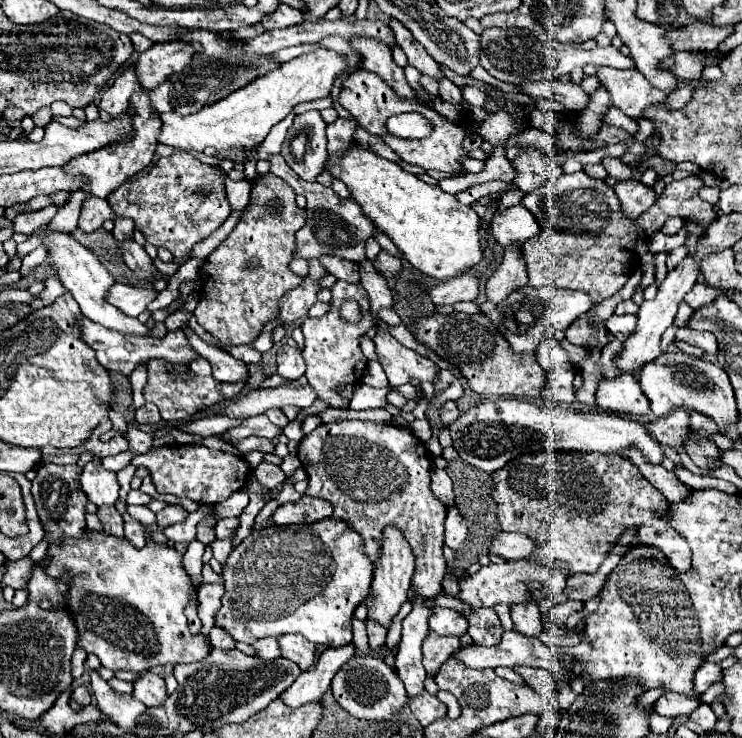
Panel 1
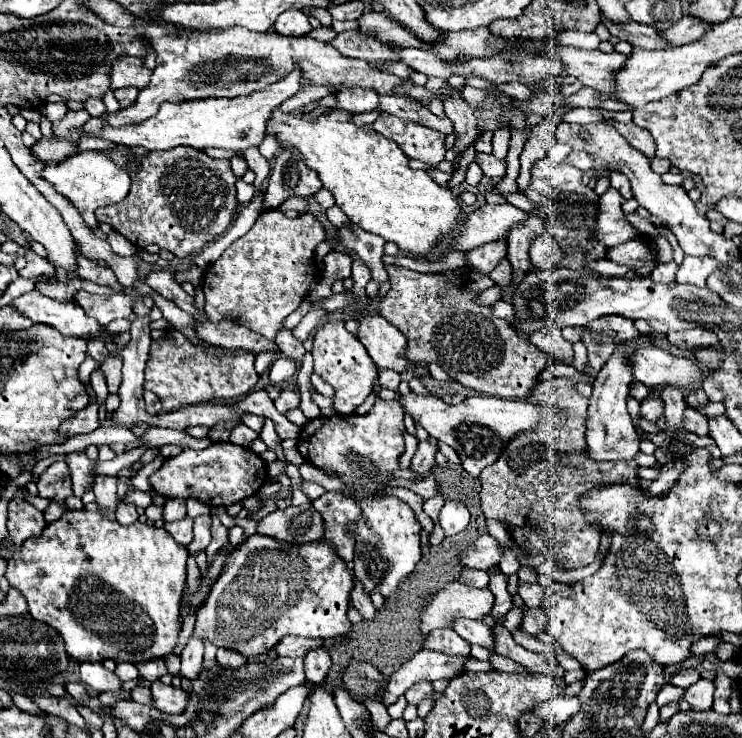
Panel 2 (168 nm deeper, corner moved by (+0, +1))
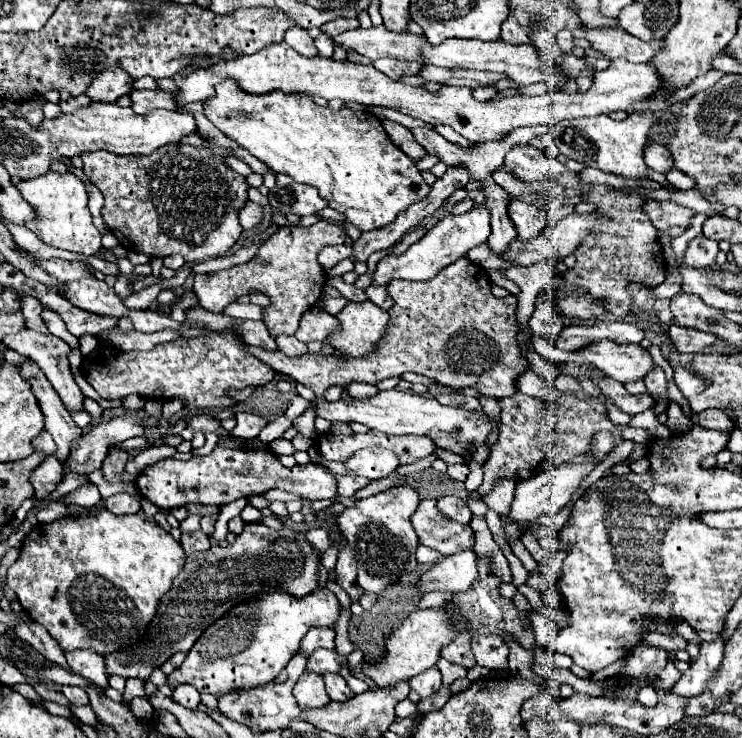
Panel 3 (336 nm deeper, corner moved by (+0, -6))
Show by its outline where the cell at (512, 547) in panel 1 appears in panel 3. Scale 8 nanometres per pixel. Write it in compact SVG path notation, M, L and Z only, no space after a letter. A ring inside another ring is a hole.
M473 550L457 552L439 560L433 568L429 568L419 586L423 592L433 590L449 590L449 592L465 592L479 576L477 570L477 554Z

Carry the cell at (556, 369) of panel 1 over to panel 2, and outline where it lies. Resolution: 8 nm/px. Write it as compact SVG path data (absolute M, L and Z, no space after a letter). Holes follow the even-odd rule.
M553 327L539 329L537 333L533 333L529 337L529 341L533 345L537 345L539 349L543 349L551 357L557 357L557 359L573 357L573 345L571 345L571 341L563 339L561 329L553 329Z

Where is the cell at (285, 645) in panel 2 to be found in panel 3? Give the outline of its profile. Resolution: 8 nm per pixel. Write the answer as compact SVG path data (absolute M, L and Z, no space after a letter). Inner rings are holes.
M311 628L305 634L305 638L301 640L299 654L311 656L313 650L317 650L317 648L327 648L327 650L335 648L335 630L333 628Z

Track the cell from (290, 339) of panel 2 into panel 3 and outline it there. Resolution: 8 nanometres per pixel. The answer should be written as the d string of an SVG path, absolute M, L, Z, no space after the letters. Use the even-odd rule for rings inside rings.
M279 336L277 338L277 348L285 352L287 356L303 356L307 354L307 346L299 342L295 336Z

